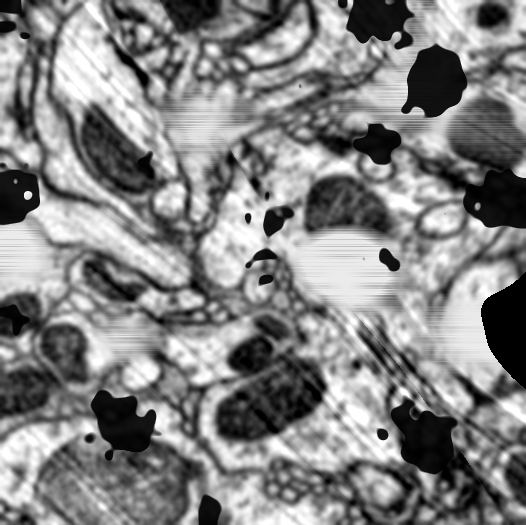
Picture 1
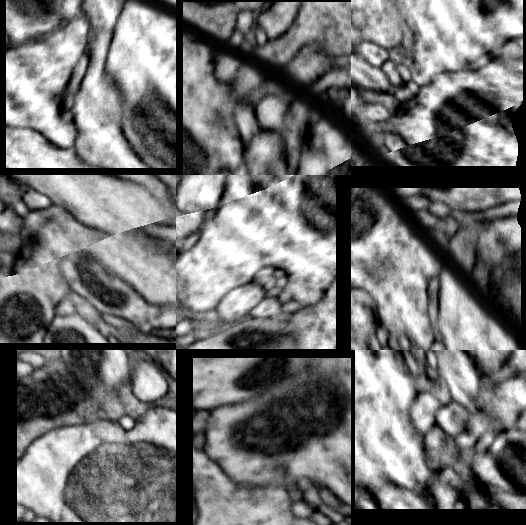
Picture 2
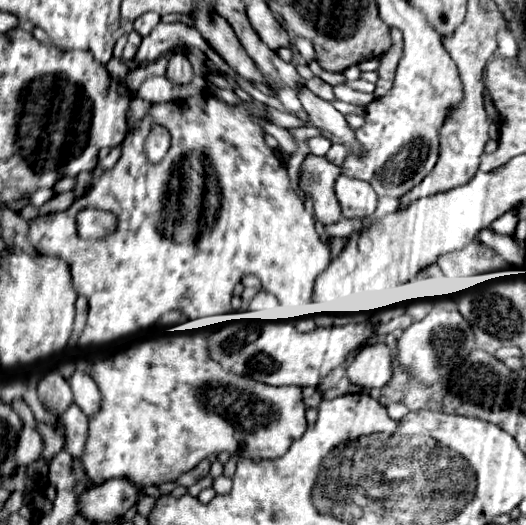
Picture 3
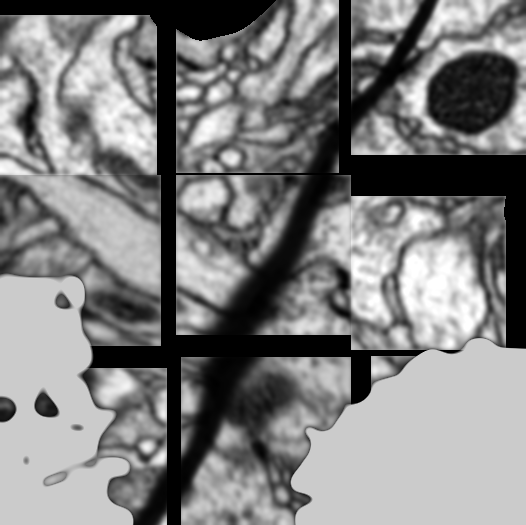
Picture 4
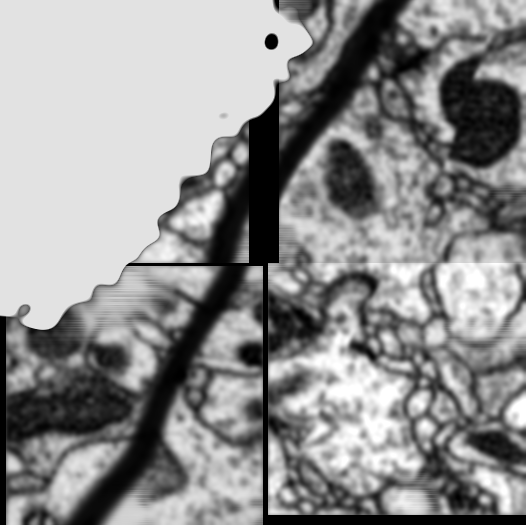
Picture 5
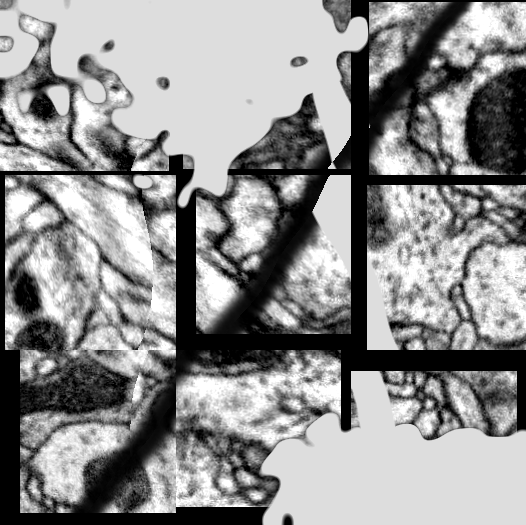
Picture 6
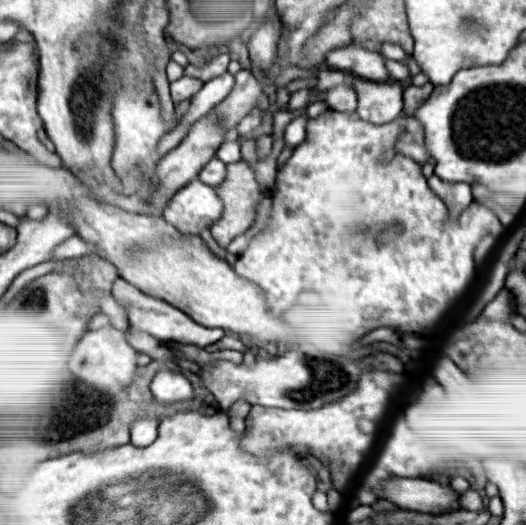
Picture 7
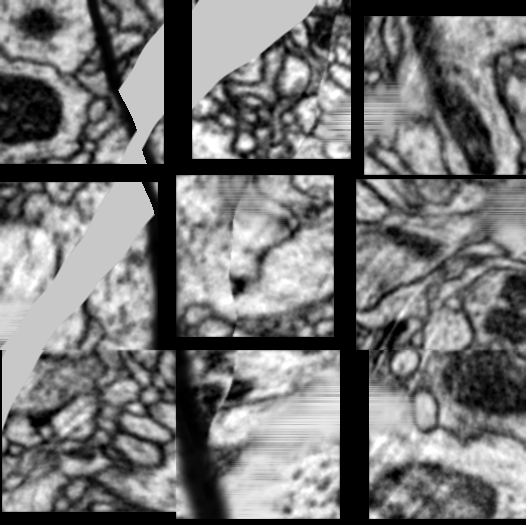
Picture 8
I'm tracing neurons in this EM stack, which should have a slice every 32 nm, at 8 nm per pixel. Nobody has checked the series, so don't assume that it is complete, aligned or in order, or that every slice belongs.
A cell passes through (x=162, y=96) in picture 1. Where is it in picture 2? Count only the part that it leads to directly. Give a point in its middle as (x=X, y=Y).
(x=226, y=65)

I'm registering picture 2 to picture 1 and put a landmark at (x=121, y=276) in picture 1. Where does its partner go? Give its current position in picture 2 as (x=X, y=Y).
(x=110, y=280)

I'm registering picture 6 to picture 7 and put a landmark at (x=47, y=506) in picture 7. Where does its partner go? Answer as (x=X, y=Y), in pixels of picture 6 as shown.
(x=71, y=463)

